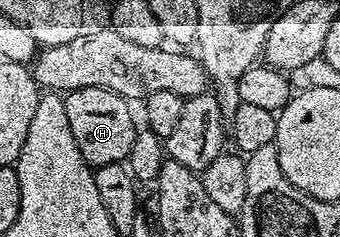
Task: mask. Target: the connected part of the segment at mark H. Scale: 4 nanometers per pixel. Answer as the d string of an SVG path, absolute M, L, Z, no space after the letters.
M103 87L71 89L64 94L64 98L71 135L75 135L75 143L79 143L79 151L85 162L90 167L128 162L131 143L135 143L139 132L138 126L133 126L130 102Z

